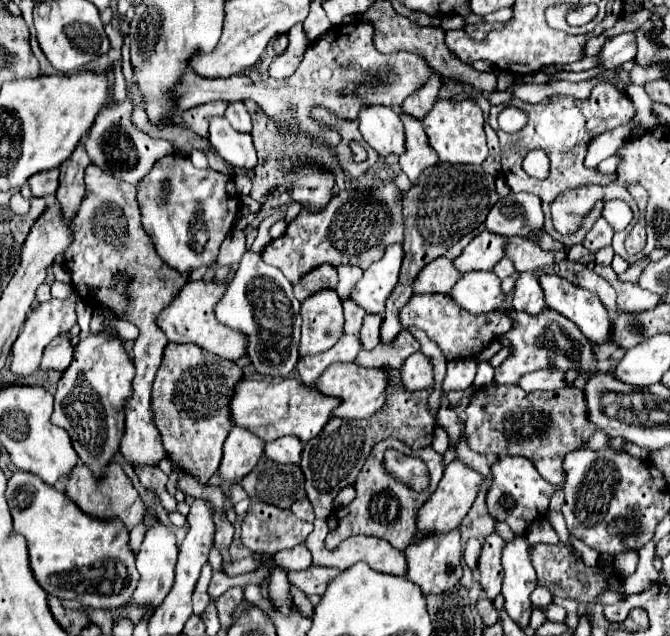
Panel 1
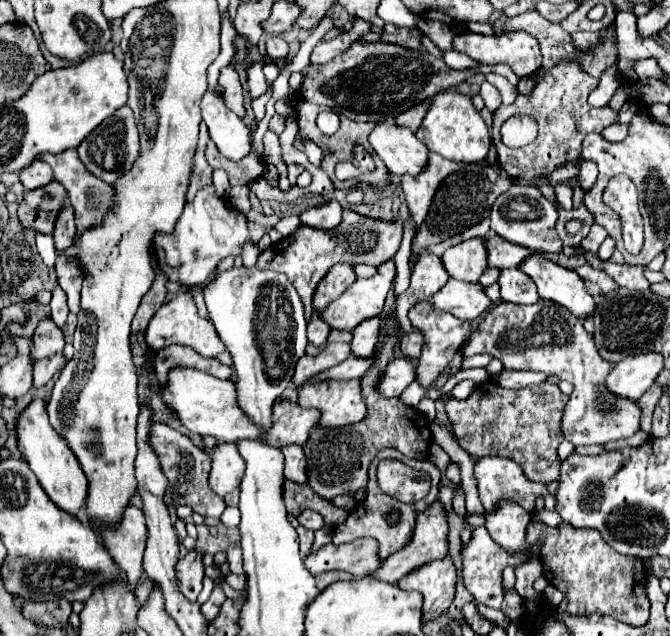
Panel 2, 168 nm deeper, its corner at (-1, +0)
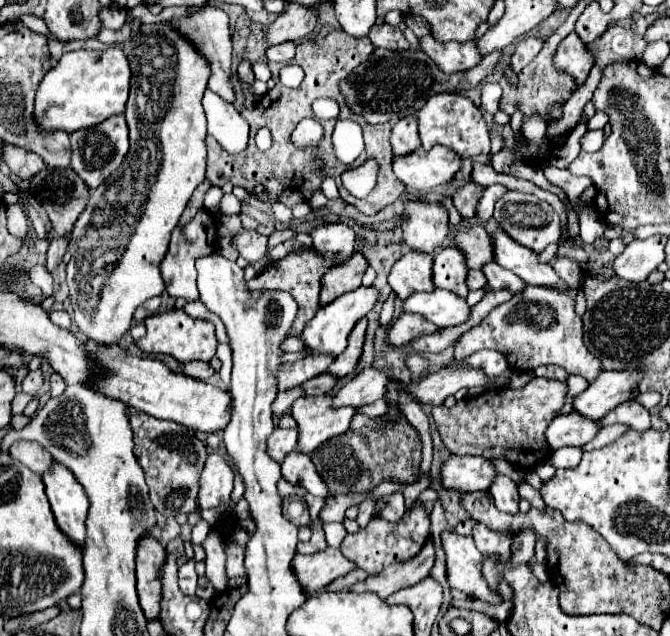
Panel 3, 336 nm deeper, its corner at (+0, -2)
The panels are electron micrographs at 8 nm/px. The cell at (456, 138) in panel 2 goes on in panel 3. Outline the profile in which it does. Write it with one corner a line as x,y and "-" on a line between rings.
435,94
435,98
429,98
425,106
417,114
419,120
419,138
425,150
429,150
435,144
451,148
461,158
489,154
491,138
489,128
483,120
481,110
463,94

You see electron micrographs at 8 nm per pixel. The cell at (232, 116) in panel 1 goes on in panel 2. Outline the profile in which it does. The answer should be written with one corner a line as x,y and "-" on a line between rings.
228,64
220,70
220,80
222,88
222,98
228,104
232,112
236,112
240,118
244,118
244,96
242,96
242,84
238,80
238,74
234,70
234,64

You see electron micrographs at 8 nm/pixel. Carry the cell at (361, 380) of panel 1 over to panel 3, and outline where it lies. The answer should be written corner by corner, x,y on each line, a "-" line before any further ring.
331,394
321,396
301,396
293,402
291,414
299,426
297,448
311,454
325,440
349,430
351,418
355,414
353,406
331,406

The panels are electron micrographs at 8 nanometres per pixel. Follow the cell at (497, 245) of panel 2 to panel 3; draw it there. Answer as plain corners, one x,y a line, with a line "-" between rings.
479,226
459,232
455,246
465,252
467,266
471,266
471,268
483,268
495,256
491,234

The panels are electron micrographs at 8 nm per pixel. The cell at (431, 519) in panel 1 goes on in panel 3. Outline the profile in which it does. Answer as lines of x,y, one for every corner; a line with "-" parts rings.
429,536
423,550
417,554
417,558
411,558
411,562
395,562
387,566
381,574
369,576
363,582
357,582
351,586
353,592
375,592
381,598
391,596
393,592
413,586
429,576
435,562
435,546
433,538

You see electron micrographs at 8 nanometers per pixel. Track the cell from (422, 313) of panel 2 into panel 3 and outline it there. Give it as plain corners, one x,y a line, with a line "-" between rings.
403,312
399,316
399,320
387,330
387,344
401,348
411,338
417,338
423,334
433,334
435,328
441,330
439,326
431,326
431,322
427,322
427,318
419,318
419,314

